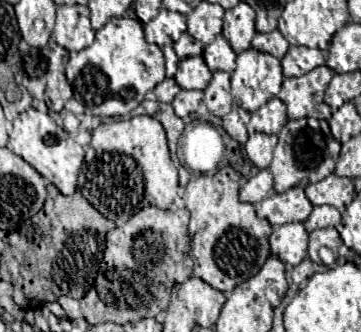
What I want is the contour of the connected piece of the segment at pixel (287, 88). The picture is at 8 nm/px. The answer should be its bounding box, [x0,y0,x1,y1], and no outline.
[279,66,333,120]

